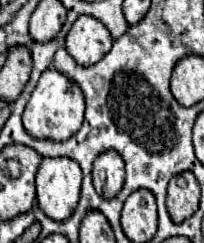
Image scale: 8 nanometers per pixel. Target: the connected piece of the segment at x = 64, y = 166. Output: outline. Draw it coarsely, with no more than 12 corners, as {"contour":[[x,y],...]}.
{"contour":[[44,158],[36,202],[68,220],[80,200],[82,170],[70,158]]}

